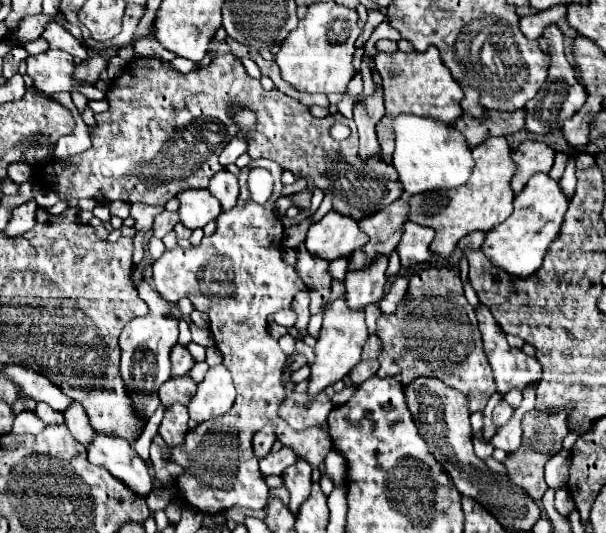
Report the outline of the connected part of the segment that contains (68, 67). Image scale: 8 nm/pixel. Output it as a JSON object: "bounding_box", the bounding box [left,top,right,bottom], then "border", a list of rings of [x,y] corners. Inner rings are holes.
{"bounding_box":[28,49,104,99],"border":[[[48,49],[46,53],[28,57],[28,75],[34,85],[44,91],[46,95],[56,95],[62,91],[80,91],[88,99],[104,99],[104,93],[98,91],[94,85],[78,85],[72,79],[76,65],[72,55],[62,49]]]}

